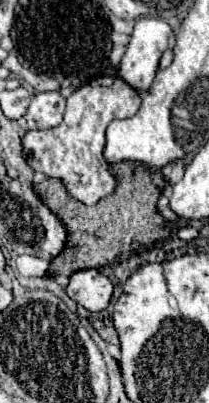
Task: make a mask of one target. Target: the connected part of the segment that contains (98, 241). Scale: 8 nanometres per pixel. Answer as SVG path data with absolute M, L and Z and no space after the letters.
M119 162L119 164L111 164L111 172L117 176L117 190L111 196L101 198L95 206L85 206L83 202L75 200L67 188L63 188L61 180L49 178L41 184L35 186L35 192L41 194L43 202L65 222L67 232L69 232L69 242L67 248L51 262L51 274L65 274L71 276L79 270L89 270L89 268L101 268L105 264L115 262L117 258L125 258L125 254L133 254L133 252L141 252L143 248L153 248L157 242L169 238L175 230L167 224L167 220L161 216L161 212L157 210L157 200L163 194L163 190L167 188L167 180L163 176L161 170L149 170L143 162Z

